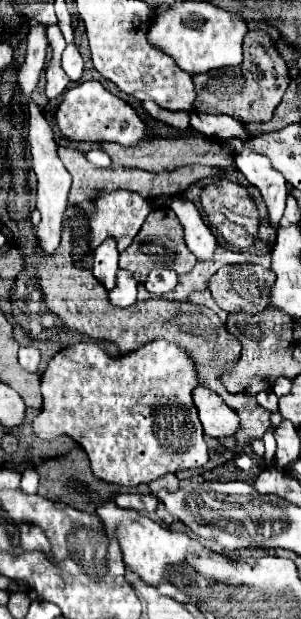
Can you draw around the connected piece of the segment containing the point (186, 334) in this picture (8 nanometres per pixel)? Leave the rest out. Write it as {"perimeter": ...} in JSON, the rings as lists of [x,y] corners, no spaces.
{"perimeter":[[[65,222],[63,226],[63,238],[61,238],[61,246],[57,248],[57,254],[45,256],[43,250],[37,246],[37,250],[41,252],[39,284],[45,294],[45,304],[53,314],[57,314],[71,330],[83,332],[97,340],[115,342],[121,348],[121,354],[137,350],[145,342],[159,340],[159,338],[179,344],[195,360],[199,370],[199,382],[215,390],[225,400],[225,404],[239,414],[241,428],[235,434],[235,438],[241,444],[247,444],[255,438],[263,438],[263,434],[269,430],[269,410],[259,406],[255,398],[247,394],[227,394],[227,390],[221,386],[219,372],[231,368],[239,358],[241,350],[239,350],[239,340],[227,332],[225,324],[219,320],[219,316],[213,310],[199,304],[191,304],[191,302],[169,302],[161,298],[147,300],[143,304],[133,304],[129,308],[117,308],[109,302],[107,290],[91,272],[79,270],[73,266],[71,248],[73,248],[73,242],[71,242],[69,222]]]}

